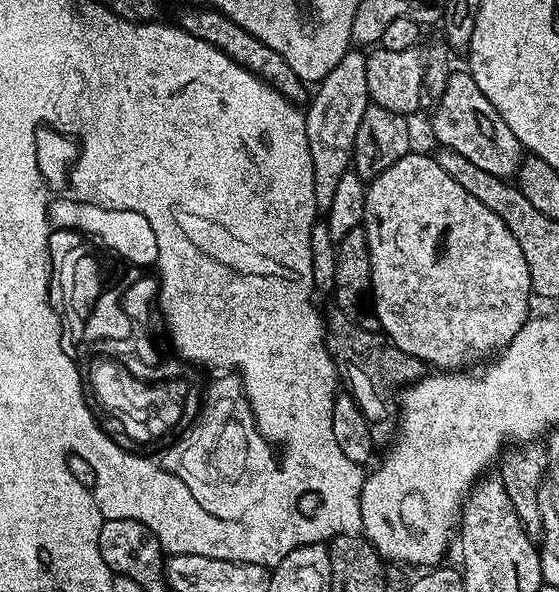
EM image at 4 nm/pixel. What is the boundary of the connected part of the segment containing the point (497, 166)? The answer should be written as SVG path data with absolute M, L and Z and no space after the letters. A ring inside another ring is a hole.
M469 72L451 73L444 96L440 96L440 104L434 107L432 117L430 126L439 147L456 151L468 160L468 164L476 164L476 168L484 168L484 172L492 172L497 178L510 180L517 175L524 157L523 148Z

